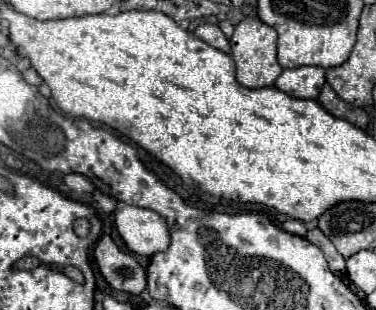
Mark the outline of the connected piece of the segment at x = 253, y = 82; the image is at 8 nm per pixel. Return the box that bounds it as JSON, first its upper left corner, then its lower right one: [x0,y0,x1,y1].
[230,18,282,88]

